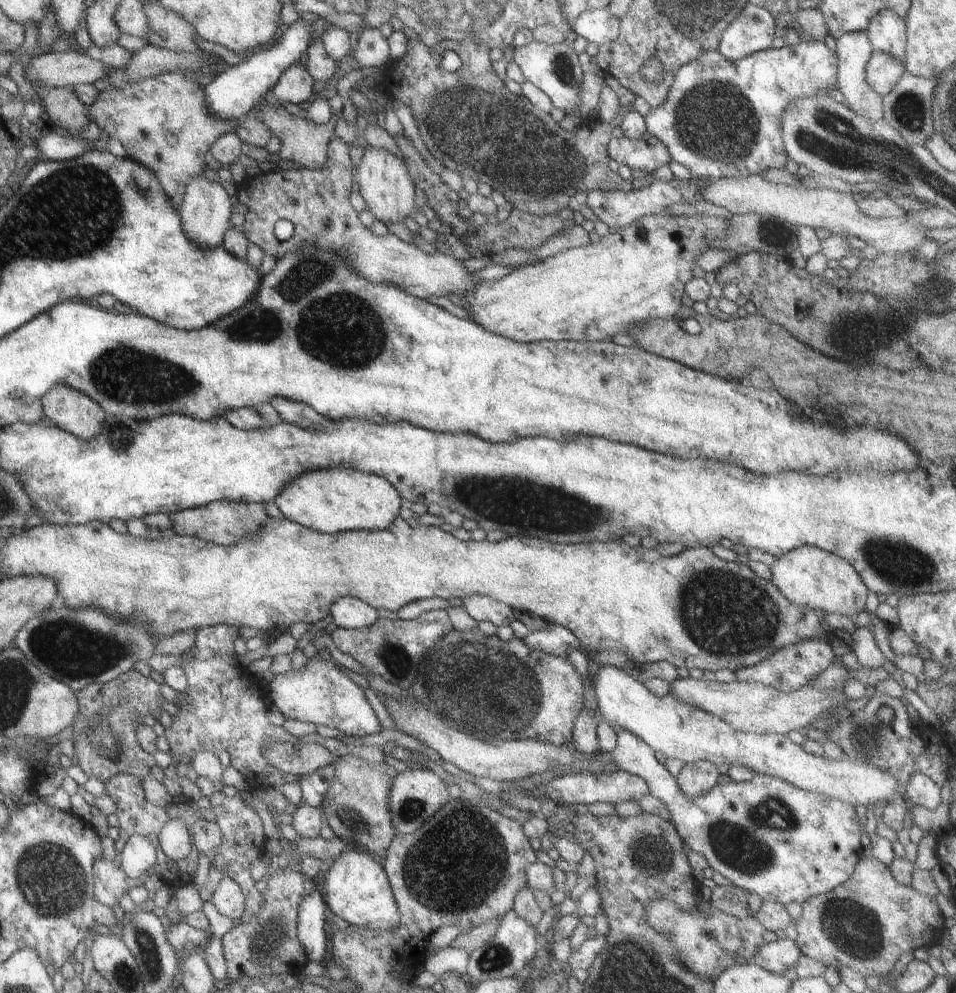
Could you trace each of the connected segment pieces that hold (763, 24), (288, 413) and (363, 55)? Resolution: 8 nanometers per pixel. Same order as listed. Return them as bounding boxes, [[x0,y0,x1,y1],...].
[[717,3,775,60],[270,398,330,428],[352,28,390,68]]

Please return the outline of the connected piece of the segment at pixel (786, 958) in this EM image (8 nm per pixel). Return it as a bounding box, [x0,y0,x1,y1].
[749,934,802,973]

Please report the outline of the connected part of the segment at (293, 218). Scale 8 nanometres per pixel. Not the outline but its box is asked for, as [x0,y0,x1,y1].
[237,134,480,299]

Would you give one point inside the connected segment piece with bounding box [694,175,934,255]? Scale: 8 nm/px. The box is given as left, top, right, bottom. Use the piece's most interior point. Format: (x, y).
(838, 212)

